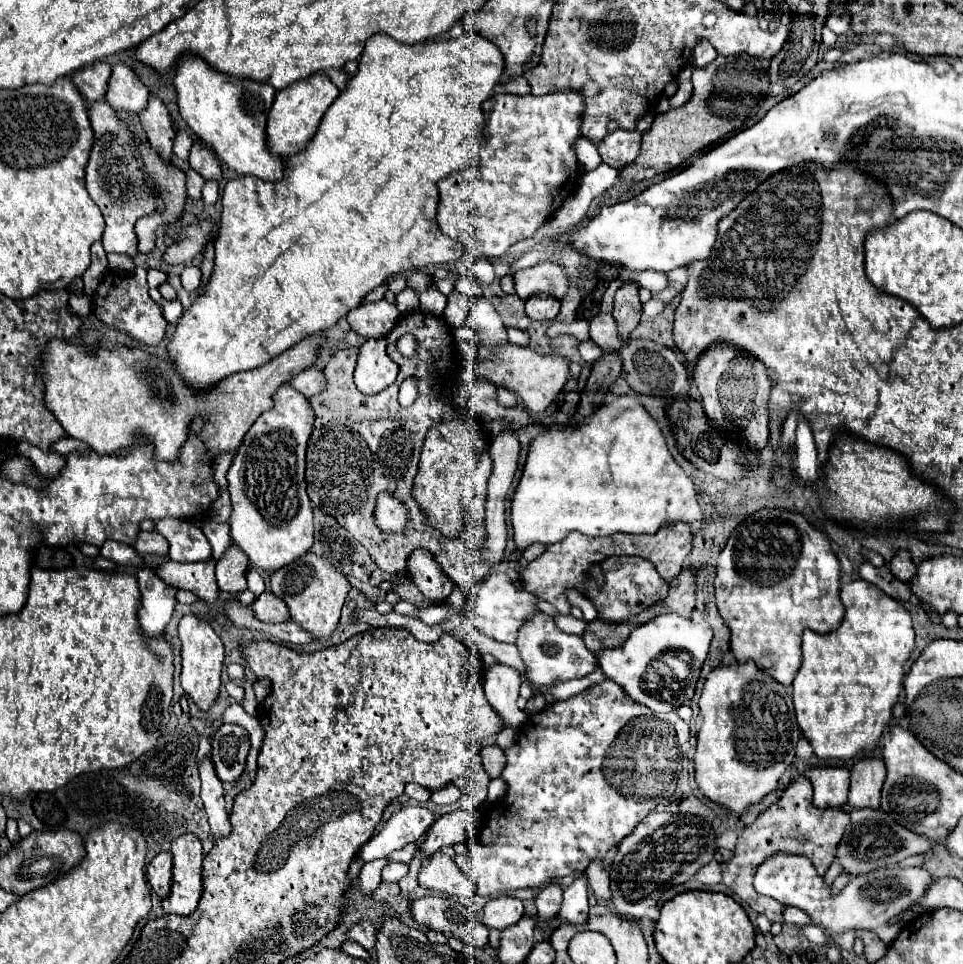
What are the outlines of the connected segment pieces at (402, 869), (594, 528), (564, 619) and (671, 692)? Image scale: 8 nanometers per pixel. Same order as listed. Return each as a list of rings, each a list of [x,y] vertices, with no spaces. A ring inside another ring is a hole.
[[[389,862],[383,868],[383,880],[399,882],[407,872],[409,872],[409,864],[405,864],[405,862]]]
[[[619,396],[603,404],[575,428],[563,426],[537,434],[529,444],[519,486],[511,496],[511,526],[517,554],[531,544],[551,546],[561,542],[573,530],[587,536],[611,536],[617,532],[655,534],[665,524],[703,522],[703,518],[691,478],[673,460],[657,422],[637,404],[635,396]]]
[[[563,614],[555,616],[555,622],[557,622],[557,626],[559,626],[563,632],[567,632],[567,634],[577,634],[577,636],[581,636],[581,634],[585,632],[585,626],[587,626],[585,620],[577,620],[577,618],[573,618],[573,616],[563,616]]]
[[[667,612],[641,624],[639,628],[633,628],[621,646],[603,650],[599,654],[599,664],[607,678],[623,686],[635,702],[653,712],[673,712],[693,698],[711,638],[713,630],[707,622],[693,622],[679,614]]]

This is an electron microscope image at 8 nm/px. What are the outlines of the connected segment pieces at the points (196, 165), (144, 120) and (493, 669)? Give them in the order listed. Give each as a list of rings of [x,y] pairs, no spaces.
[[[201,140],[193,142],[189,152],[189,164],[195,172],[199,172],[205,180],[219,180],[221,178],[221,162],[215,152],[205,146]]]
[[[151,94],[149,102],[145,106],[145,110],[141,110],[137,114],[137,118],[141,120],[141,126],[147,134],[147,140],[151,142],[153,150],[165,160],[171,162],[171,154],[173,154],[173,138],[175,138],[175,130],[171,128],[171,118],[169,112],[165,108],[165,104]]]
[[[493,664],[483,668],[483,690],[495,712],[507,722],[511,728],[519,728],[525,722],[525,712],[521,712],[515,704],[519,696],[521,676],[513,666]]]

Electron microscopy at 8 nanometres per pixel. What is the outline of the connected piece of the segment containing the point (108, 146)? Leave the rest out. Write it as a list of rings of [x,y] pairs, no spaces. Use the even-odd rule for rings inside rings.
[[[95,102],[89,108],[91,126],[95,132],[95,144],[91,150],[91,158],[87,164],[87,192],[91,200],[101,208],[101,214],[105,218],[105,232],[103,232],[103,248],[105,252],[117,252],[117,254],[137,254],[137,236],[133,232],[133,226],[137,218],[153,212],[155,198],[151,196],[143,170],[139,162],[133,156],[135,146],[135,134],[129,132],[129,128],[115,116],[115,110],[107,106],[105,102]]]

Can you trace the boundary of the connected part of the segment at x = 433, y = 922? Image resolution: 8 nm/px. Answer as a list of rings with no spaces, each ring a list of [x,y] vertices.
[[[423,896],[409,904],[411,918],[417,924],[437,930],[447,938],[459,938],[471,948],[485,948],[489,930],[455,898]]]

